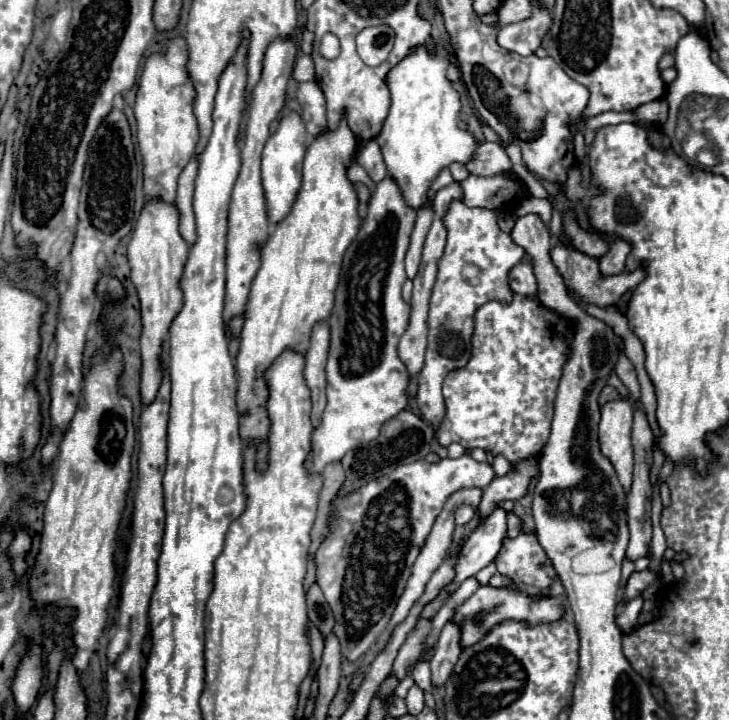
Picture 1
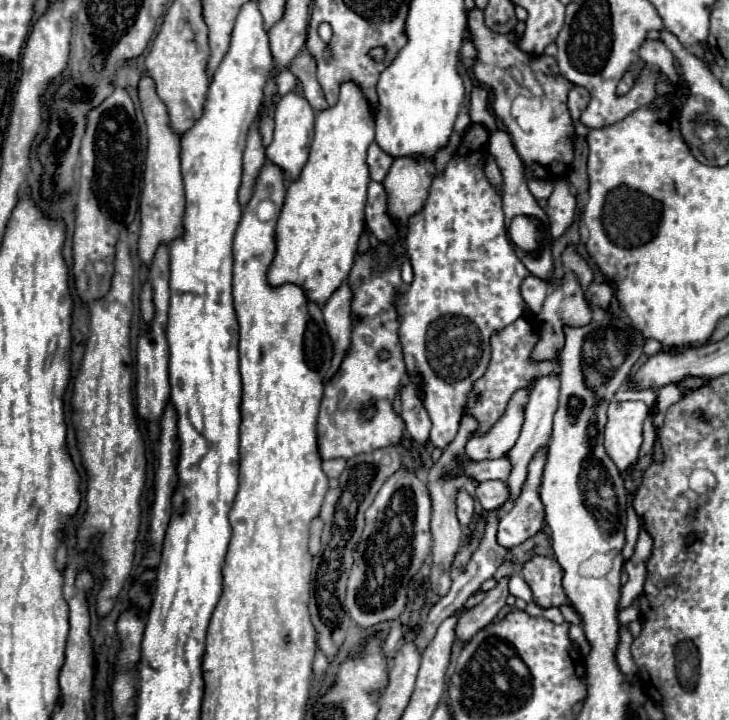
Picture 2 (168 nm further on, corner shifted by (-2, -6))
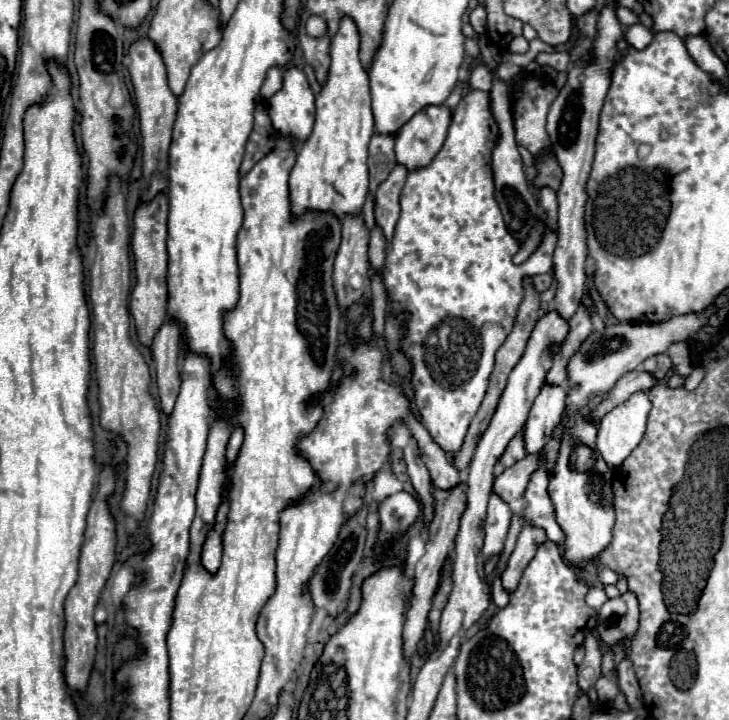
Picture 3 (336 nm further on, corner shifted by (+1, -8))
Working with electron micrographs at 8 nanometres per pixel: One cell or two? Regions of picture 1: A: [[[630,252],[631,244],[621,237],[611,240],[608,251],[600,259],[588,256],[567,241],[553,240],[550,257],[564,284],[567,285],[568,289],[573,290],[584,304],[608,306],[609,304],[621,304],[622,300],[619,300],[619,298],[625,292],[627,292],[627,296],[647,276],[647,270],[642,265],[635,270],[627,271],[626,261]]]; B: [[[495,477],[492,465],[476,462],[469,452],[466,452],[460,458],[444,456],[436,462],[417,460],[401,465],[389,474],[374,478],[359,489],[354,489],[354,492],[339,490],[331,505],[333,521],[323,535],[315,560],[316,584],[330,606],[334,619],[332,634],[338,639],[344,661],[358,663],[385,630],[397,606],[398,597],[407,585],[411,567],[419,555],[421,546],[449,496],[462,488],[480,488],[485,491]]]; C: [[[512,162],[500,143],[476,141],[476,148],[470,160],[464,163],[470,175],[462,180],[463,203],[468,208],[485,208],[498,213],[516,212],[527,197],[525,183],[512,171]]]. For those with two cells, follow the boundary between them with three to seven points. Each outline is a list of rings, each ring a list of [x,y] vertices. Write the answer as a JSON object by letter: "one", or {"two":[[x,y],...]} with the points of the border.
{"A":{"two":[[598,259],[599,270],[605,275],[618,273],[625,269]]},"B":"one","C":{"two":[[511,171],[499,171],[487,176],[470,175]]}}

